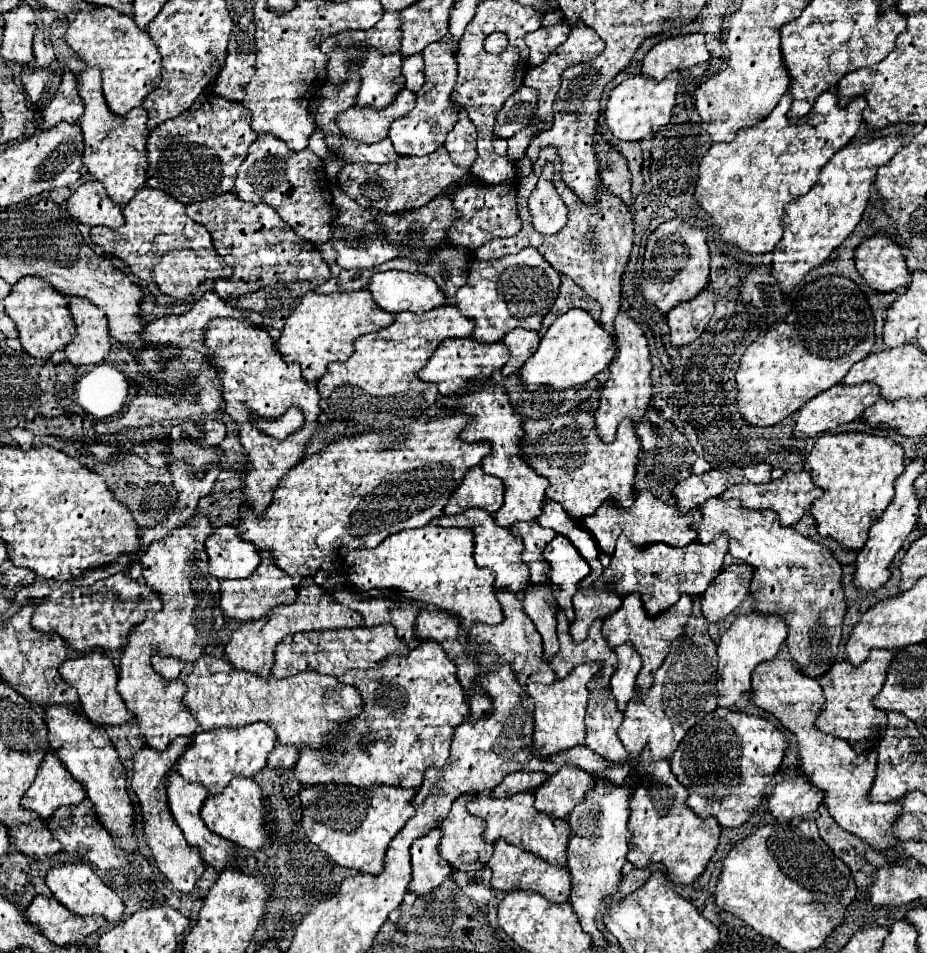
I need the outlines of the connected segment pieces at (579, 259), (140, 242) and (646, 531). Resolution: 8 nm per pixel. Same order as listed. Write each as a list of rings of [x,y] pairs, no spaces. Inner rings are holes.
[[[554,147],[544,149],[538,155],[538,161],[534,163],[534,169],[528,177],[518,179],[518,215],[522,219],[522,231],[514,237],[506,237],[506,239],[492,239],[488,243],[484,243],[480,249],[476,249],[476,257],[482,261],[490,261],[490,259],[498,259],[510,253],[518,253],[526,247],[536,247],[544,259],[562,275],[570,277],[578,287],[582,287],[588,297],[596,299],[602,307],[602,315],[600,315],[600,325],[604,325],[604,329],[614,337],[614,317],[620,311],[620,279],[622,273],[626,269],[626,263],[630,259],[630,249],[632,249],[632,241],[634,241],[634,225],[632,225],[632,213],[630,207],[624,205],[624,201],[620,197],[616,197],[614,193],[610,193],[604,185],[600,185],[600,195],[596,195],[596,203],[580,203],[578,195],[574,191],[570,191],[564,183],[562,183],[562,175],[560,175],[560,157],[556,155]],[[550,161],[556,167],[556,187],[558,193],[562,197],[562,201],[568,207],[568,225],[556,233],[556,235],[540,235],[530,221],[530,211],[528,211],[528,195],[532,193],[540,171],[544,167],[544,163]]]
[[[138,189],[132,203],[124,207],[124,219],[126,223],[118,227],[116,231],[108,227],[92,227],[90,239],[94,245],[98,245],[106,255],[122,259],[130,271],[148,283],[152,287],[152,267],[156,265],[158,257],[172,251],[172,247],[186,247],[186,249],[198,251],[200,255],[215,255],[211,235],[204,225],[194,223],[186,213],[184,205],[166,195],[160,189]]]
[[[642,491],[642,493],[636,493],[634,505],[630,509],[620,509],[620,507],[614,507],[612,503],[604,503],[604,507],[600,507],[594,515],[586,517],[582,521],[582,525],[594,535],[598,547],[604,553],[612,555],[612,551],[616,547],[616,539],[622,533],[630,539],[630,543],[634,547],[644,547],[644,545],[654,545],[654,543],[666,543],[672,547],[686,547],[688,543],[694,543],[698,539],[694,525],[700,519],[702,519],[702,513],[698,509],[696,509],[696,515],[694,513],[678,515],[676,507],[662,503],[650,491]]]

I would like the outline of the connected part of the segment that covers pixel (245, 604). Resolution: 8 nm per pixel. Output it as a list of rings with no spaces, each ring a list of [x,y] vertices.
[[[268,557],[268,559],[262,559],[262,563],[256,567],[254,575],[246,577],[246,579],[238,579],[238,581],[222,581],[220,595],[222,595],[220,607],[226,617],[238,619],[238,621],[254,621],[254,619],[264,617],[276,605],[294,603],[296,587],[292,583],[292,577],[288,573],[284,573],[282,569],[278,569],[276,563],[272,561],[272,557]]]

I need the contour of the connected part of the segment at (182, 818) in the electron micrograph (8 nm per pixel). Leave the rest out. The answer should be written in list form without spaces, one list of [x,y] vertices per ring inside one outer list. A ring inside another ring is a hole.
[[[170,771],[170,775],[168,775],[168,801],[170,801],[170,811],[172,811],[174,819],[176,819],[176,823],[184,831],[184,837],[186,837],[188,845],[198,847],[204,865],[210,865],[216,871],[222,871],[228,865],[232,865],[232,861],[234,861],[234,845],[230,841],[222,839],[220,835],[212,833],[204,825],[204,821],[200,819],[200,809],[202,809],[206,797],[208,797],[208,789],[206,787],[202,787],[200,783],[188,783],[188,781],[184,781],[180,777],[178,771]]]

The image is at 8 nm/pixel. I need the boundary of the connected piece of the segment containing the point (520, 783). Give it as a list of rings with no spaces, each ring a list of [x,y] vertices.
[[[520,771],[520,773],[510,773],[504,777],[504,781],[494,789],[494,797],[496,799],[504,799],[508,795],[516,795],[520,791],[534,791],[536,787],[540,787],[540,783],[544,783],[548,779],[546,773],[538,773],[538,771],[532,771],[532,773],[526,773],[526,771]]]

